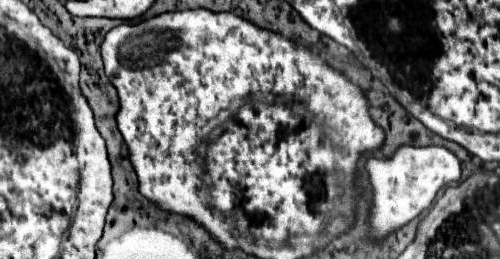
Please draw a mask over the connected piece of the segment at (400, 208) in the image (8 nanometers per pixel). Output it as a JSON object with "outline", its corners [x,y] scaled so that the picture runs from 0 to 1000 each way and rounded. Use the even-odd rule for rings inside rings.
{"outline":[[[802,564],[778,618],[734,625],[742,718],[746,718],[746,811],[742,811],[742,896],[746,934],[762,934],[778,896],[802,880],[850,803],[862,795],[878,726],[906,710],[922,687],[918,610],[886,564]]]}

